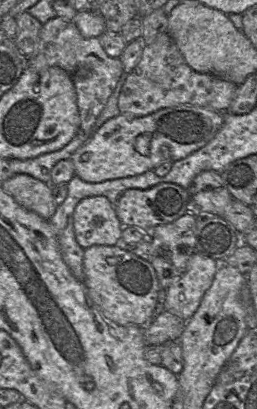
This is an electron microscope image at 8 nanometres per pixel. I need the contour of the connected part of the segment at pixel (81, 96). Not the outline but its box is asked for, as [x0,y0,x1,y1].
[28,16,124,136]

